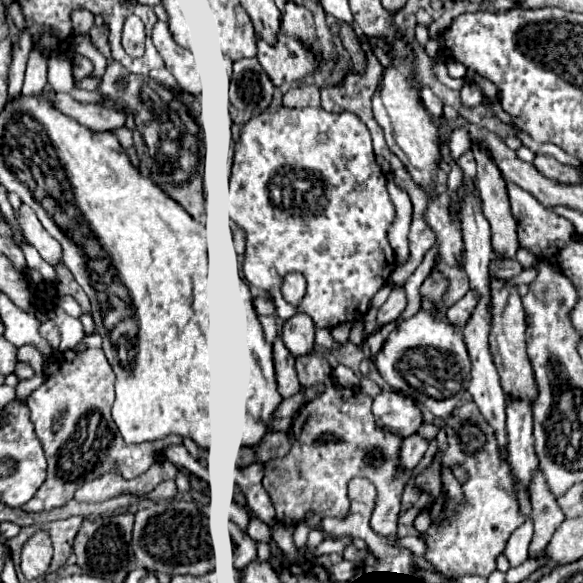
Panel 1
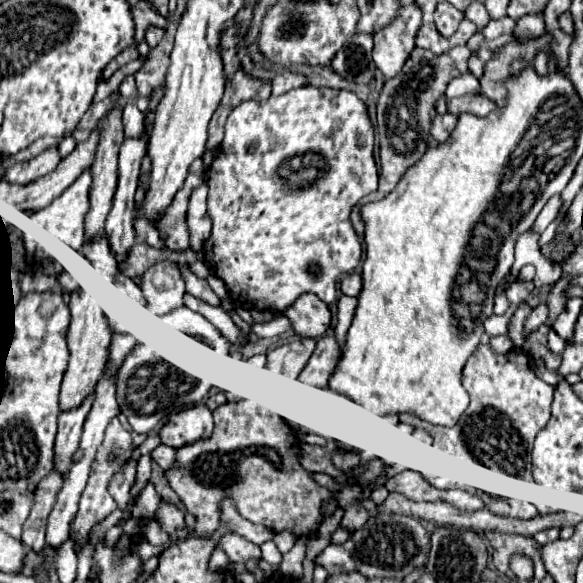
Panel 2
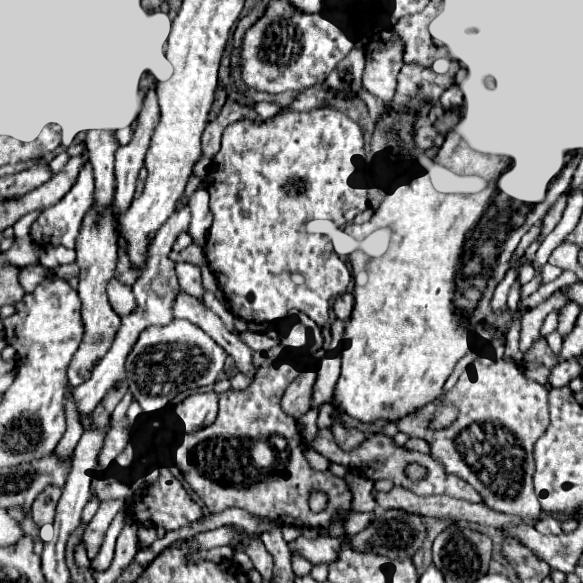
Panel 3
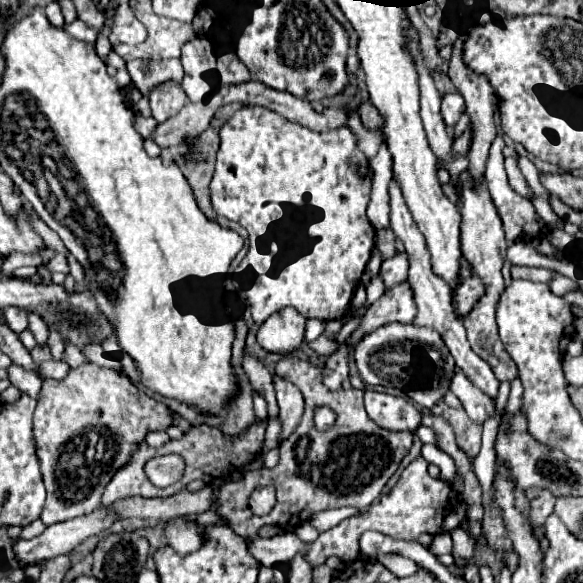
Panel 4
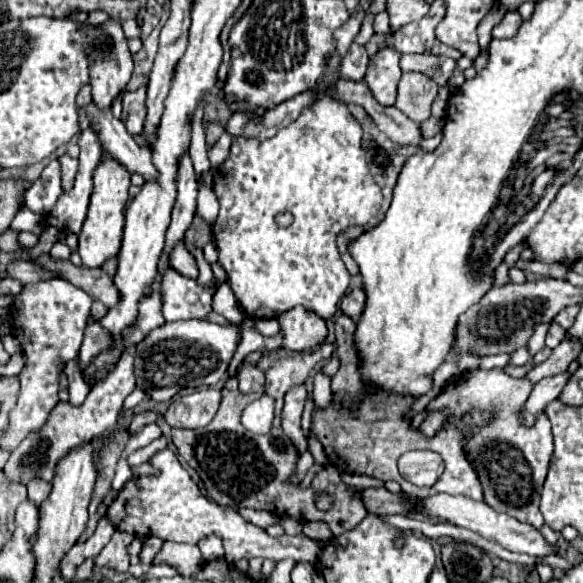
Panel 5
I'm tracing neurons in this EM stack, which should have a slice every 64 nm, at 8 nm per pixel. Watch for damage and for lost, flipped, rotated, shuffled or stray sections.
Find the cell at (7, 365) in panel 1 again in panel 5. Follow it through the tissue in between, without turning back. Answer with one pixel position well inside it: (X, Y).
(548, 389)

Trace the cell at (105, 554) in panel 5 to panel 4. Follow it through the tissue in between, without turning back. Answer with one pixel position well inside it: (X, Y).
(462, 546)

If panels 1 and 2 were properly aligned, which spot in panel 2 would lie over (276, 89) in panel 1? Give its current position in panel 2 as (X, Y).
(325, 68)

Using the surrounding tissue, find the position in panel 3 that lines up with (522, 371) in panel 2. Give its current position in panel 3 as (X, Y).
(520, 376)

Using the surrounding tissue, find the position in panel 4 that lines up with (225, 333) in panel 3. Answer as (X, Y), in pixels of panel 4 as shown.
(357, 333)

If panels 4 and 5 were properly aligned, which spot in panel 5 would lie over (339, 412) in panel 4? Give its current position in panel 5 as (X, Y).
(243, 412)

